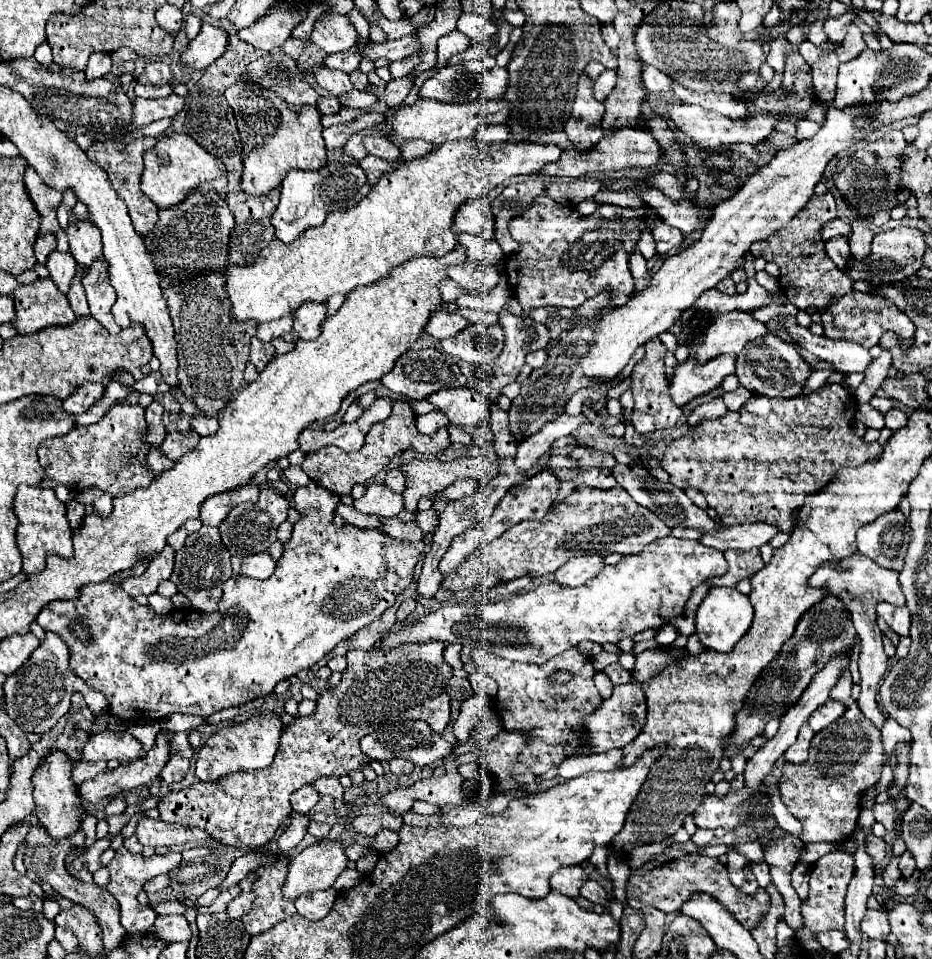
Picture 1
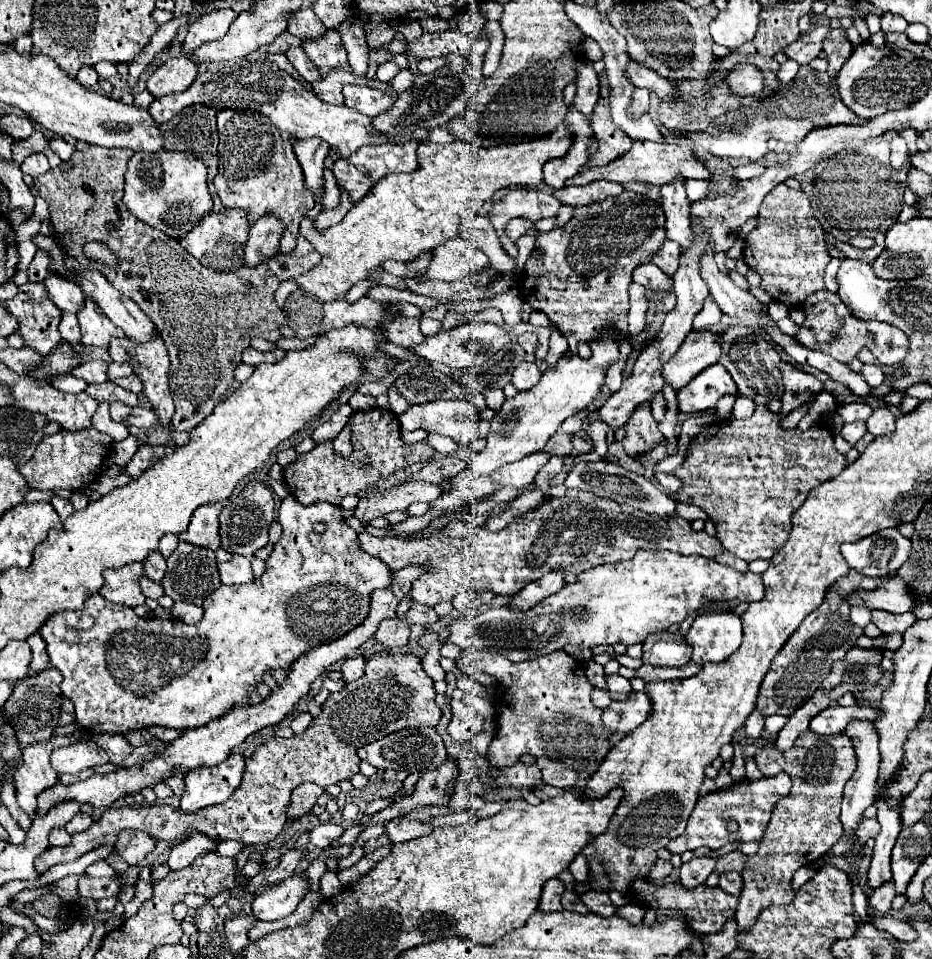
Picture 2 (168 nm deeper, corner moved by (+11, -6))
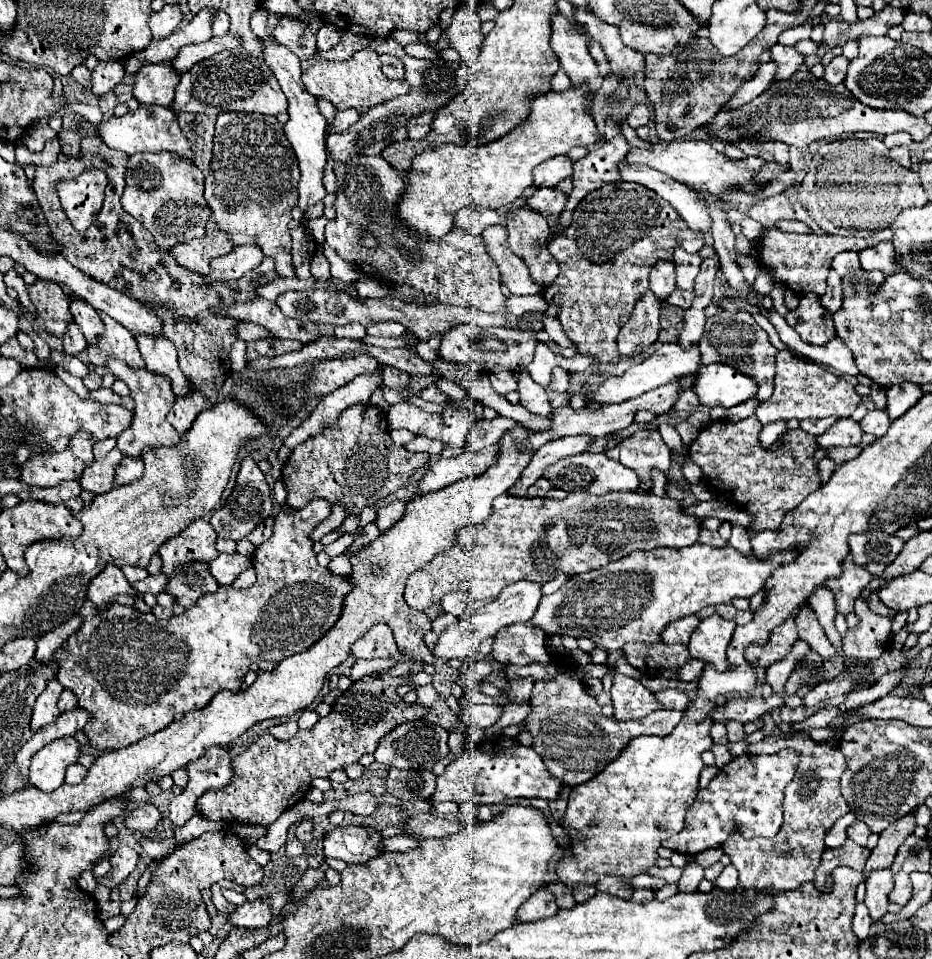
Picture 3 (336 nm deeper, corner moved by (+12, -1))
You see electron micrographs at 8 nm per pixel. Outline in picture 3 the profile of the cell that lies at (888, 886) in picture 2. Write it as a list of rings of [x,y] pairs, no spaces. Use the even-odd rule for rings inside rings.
[[[859,903],[857,911],[855,911],[855,917],[853,917],[853,931],[855,931],[859,941],[867,939],[869,927],[871,927],[871,917],[867,913],[867,907],[865,907],[865,903]]]

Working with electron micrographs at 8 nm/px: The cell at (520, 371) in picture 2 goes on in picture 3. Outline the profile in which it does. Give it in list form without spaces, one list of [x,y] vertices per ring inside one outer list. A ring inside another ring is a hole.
[[[519,371],[515,373],[515,377],[519,379],[519,397],[521,397],[521,405],[525,409],[529,409],[535,415],[541,417],[549,417],[551,415],[551,405],[549,405],[549,397],[547,391],[537,385],[527,371]]]

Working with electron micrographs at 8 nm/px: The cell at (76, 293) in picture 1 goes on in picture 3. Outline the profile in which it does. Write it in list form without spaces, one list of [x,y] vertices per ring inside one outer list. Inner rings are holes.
[[[69,323],[67,327],[69,331],[63,337],[63,355],[69,355],[69,357],[81,355],[87,349],[87,341],[83,339],[83,333],[79,331],[79,327],[75,327],[75,323]]]

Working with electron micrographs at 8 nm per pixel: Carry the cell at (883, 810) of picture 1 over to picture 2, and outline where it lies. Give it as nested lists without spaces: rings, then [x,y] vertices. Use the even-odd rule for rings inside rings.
[[[866,818],[866,820],[862,820],[856,836],[864,844],[868,838],[876,838],[878,832],[880,832],[880,822],[876,818]]]

